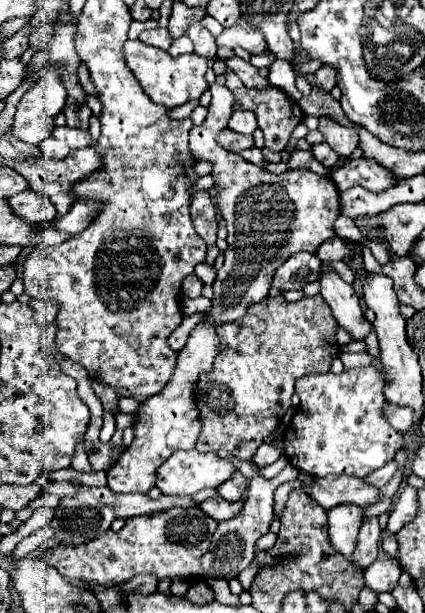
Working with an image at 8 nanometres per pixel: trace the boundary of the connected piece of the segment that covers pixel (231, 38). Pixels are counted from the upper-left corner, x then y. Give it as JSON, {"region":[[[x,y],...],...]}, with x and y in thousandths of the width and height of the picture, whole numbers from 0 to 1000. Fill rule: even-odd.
{"region":[[[558,34],[544,47],[525,47],[525,54],[511,60],[511,77],[572,77],[591,90],[619,86],[628,80],[628,70],[619,57],[595,47],[581,34]]]}

